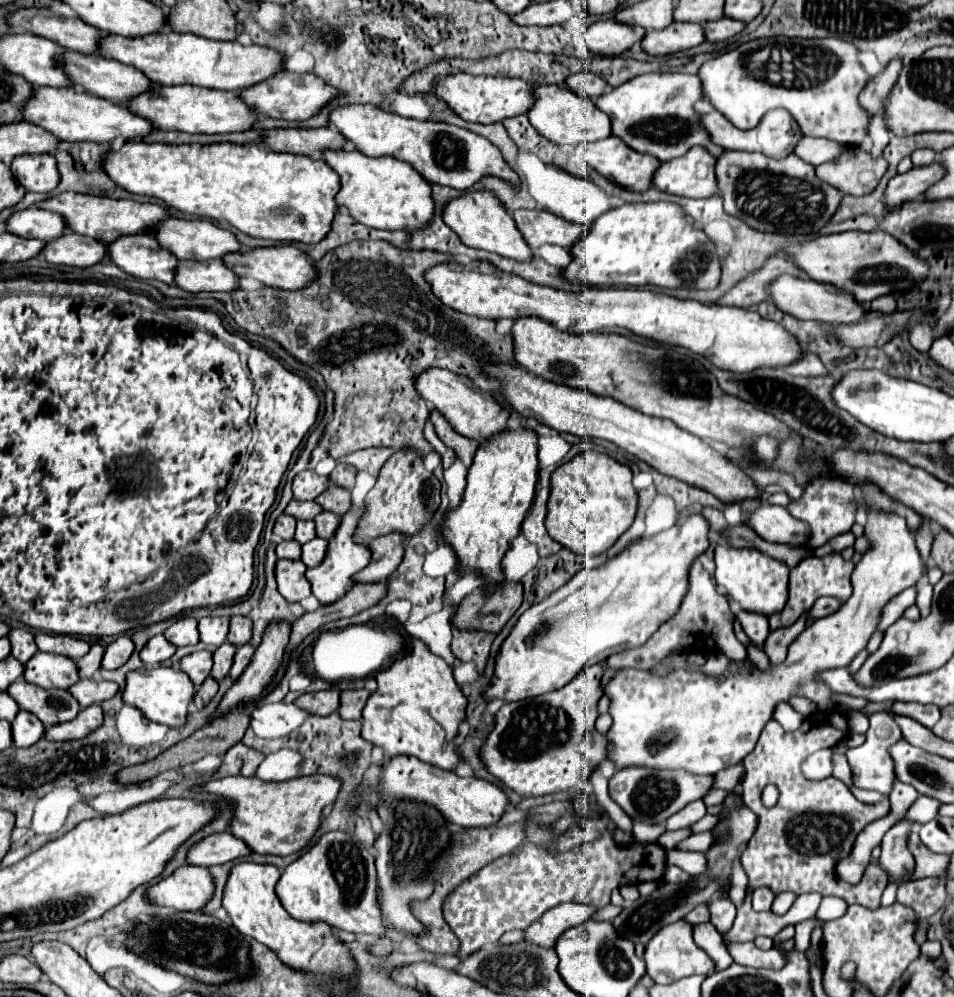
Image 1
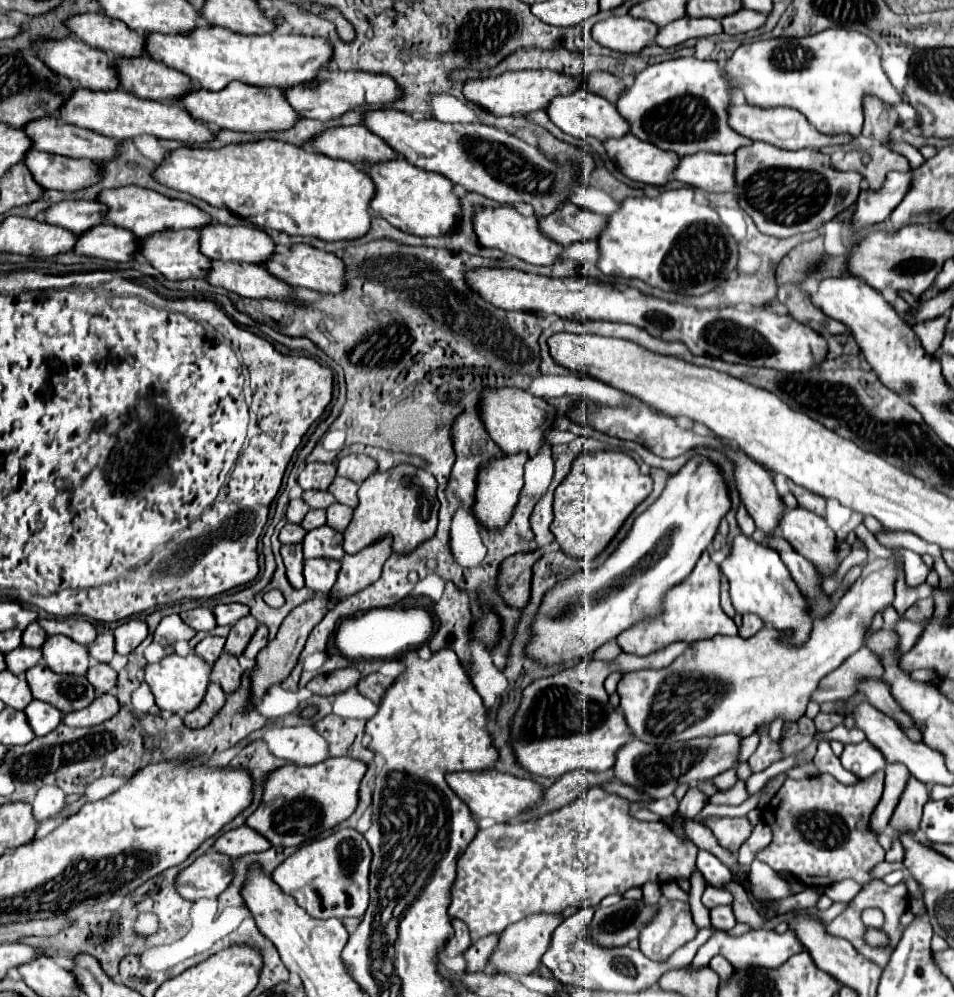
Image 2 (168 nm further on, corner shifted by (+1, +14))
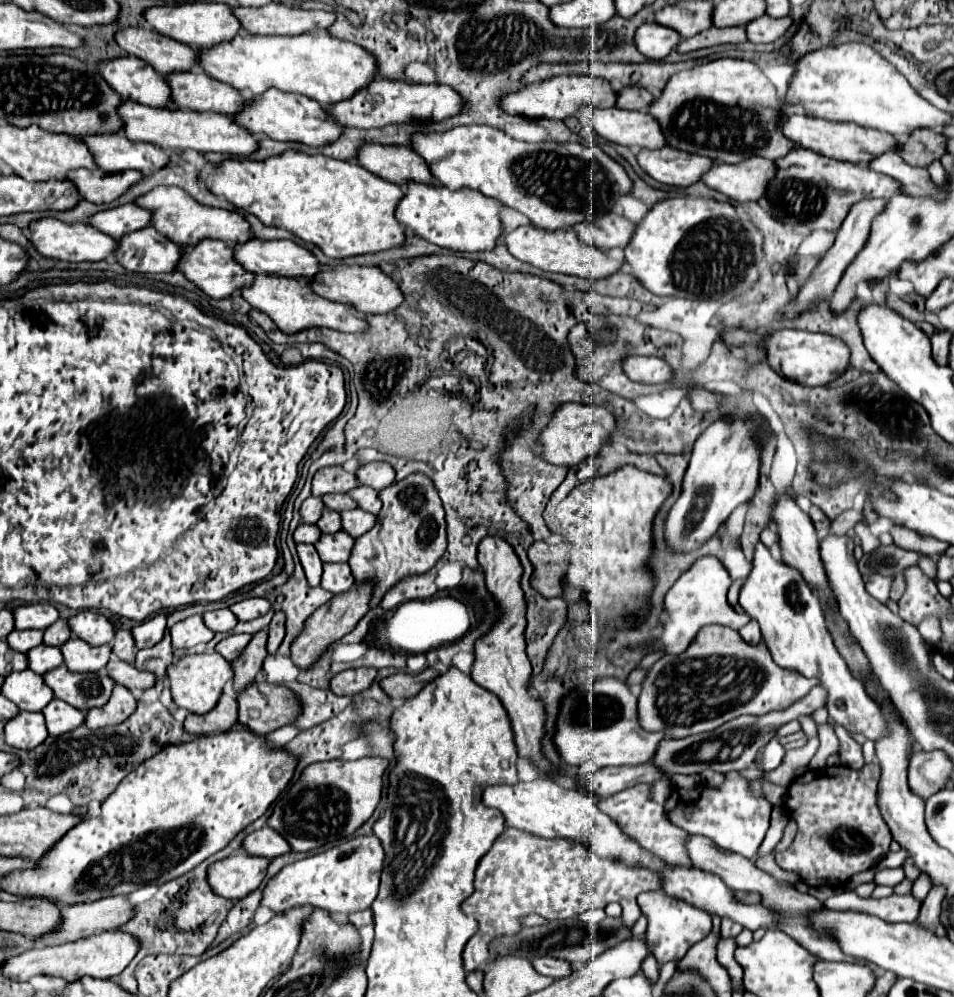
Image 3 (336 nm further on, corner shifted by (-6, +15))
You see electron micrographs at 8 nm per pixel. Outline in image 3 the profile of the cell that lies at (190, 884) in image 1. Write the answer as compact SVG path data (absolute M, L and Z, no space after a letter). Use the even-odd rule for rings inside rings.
M237 853L209 867L209 883L213 891L227 899L241 899L255 891L267 875L271 859L255 857L249 853Z

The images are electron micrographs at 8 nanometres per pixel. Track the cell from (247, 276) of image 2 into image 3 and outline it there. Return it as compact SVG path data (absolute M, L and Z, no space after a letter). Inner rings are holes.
M255 275L255 283L243 289L243 297L247 299L251 307L267 313L277 323L277 327L287 335L293 335L311 327L321 327L321 329L327 327L327 329L335 329L341 333L365 333L367 331L367 321L361 319L357 313L353 313L347 305L319 297L317 293L313 293L311 287L307 289L307 285L301 281L291 281L291 279L275 277L275 275L269 275L269 277Z

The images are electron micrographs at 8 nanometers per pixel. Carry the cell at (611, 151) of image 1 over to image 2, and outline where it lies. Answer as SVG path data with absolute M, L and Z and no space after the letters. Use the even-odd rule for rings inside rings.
M626 134L624 138L606 138L602 144L608 158L616 162L622 174L642 184L666 184L668 174L678 164L676 154L660 150L658 146L652 146L648 142L640 142L632 134Z

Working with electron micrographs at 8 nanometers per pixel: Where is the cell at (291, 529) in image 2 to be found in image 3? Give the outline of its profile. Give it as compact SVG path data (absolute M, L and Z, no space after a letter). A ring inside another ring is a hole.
M301 523L297 529L295 529L295 541L297 543L317 543L321 537L321 531L317 525L307 525L307 523Z

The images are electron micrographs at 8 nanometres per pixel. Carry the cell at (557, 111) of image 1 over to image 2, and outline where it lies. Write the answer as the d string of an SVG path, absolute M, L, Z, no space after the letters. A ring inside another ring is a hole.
M578 88L572 94L562 94L552 98L552 102L546 108L548 118L552 118L552 122L566 134L576 136L580 140L586 138L598 138L598 140L606 140L606 138L620 138L628 132L628 122L618 114L616 106L612 102L608 102L606 98L600 98L598 94L592 94L586 88Z

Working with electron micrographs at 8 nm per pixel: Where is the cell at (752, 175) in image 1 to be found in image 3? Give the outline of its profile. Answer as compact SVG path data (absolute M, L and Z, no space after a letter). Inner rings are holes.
M797 147L789 155L781 157L777 161L777 167L777 177L767 189L767 197L775 207L775 215L787 225L799 223L807 225L811 231L837 231L851 205L855 205L861 199L891 199L893 195L899 195L899 183L895 179L849 161L837 161L819 155L803 147Z

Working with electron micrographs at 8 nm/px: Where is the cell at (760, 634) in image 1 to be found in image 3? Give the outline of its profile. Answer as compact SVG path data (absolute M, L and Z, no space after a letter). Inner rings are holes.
M755 619L749 621L749 625L741 627L741 629L739 629L739 635L741 635L747 643L751 643L751 645L761 643L761 631L759 631L759 623L757 623Z

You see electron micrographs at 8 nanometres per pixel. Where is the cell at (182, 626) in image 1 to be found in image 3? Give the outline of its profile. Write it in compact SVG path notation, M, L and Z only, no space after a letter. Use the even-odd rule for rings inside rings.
M219 609L219 611L209 611L203 615L205 625L213 631L231 631L239 619L231 613L231 609Z

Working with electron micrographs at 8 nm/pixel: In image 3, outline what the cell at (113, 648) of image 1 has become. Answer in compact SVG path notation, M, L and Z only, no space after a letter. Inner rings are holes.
M157 613L155 617L133 627L133 637L135 637L137 649L157 645L163 639L165 629L167 629L167 613Z

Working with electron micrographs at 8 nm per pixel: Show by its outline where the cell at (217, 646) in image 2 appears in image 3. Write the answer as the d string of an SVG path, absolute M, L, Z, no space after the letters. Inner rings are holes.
M229 635L215 649L231 663L231 661L235 661L235 657L239 657L239 653L243 653L243 649L247 647L249 641L251 641L251 635Z

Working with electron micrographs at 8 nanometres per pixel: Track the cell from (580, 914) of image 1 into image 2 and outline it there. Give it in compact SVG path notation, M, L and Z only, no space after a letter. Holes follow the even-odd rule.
M532 914L532 916L524 918L524 922L516 922L516 924L508 926L508 930L504 930L504 934L500 938L496 952L492 954L492 962L498 966L500 972L508 972L508 974L516 974L516 976L534 972L540 964L540 958L548 950L552 932L560 924L560 920L564 920L562 914Z

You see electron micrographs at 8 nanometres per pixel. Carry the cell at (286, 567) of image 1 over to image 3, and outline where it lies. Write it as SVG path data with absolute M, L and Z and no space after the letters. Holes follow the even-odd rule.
M297 545L297 553L301 559L301 565L305 569L307 581L311 587L317 587L321 581L321 573L323 573L323 561L319 559L319 553L315 549L315 545Z

